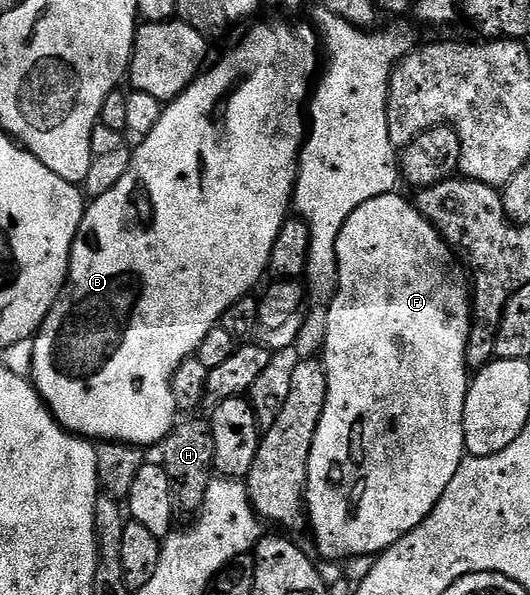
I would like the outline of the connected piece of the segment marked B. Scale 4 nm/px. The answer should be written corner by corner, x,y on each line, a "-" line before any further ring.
278,19
271,23
256,24
210,72
207,70
199,74
184,89
184,93
163,106
160,121
156,121
154,128
139,142
142,144
133,148
128,173
124,173
124,177
120,177
120,181
116,181
108,193
93,200
83,210
80,229
70,250
70,271
66,274
66,284
62,286
58,300
33,338
34,389
49,407
54,420
70,434
91,441
161,444
174,430
180,415
170,384
176,369
180,369
182,362
197,352
194,350
209,337
210,330
221,324
222,314
236,301
251,294
258,282
263,282
262,274
267,274
272,245
276,245
276,233
280,233
282,222
288,218
288,208
294,198
298,161
304,142
304,108
311,98
312,84
320,71
320,35
311,24
310,27
306,23
281,23

